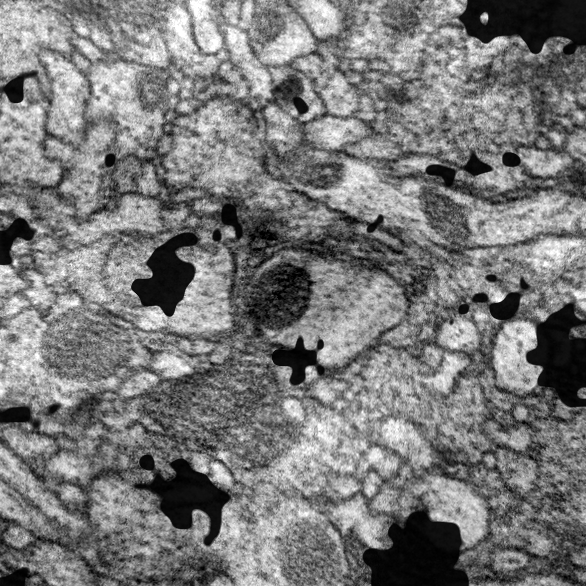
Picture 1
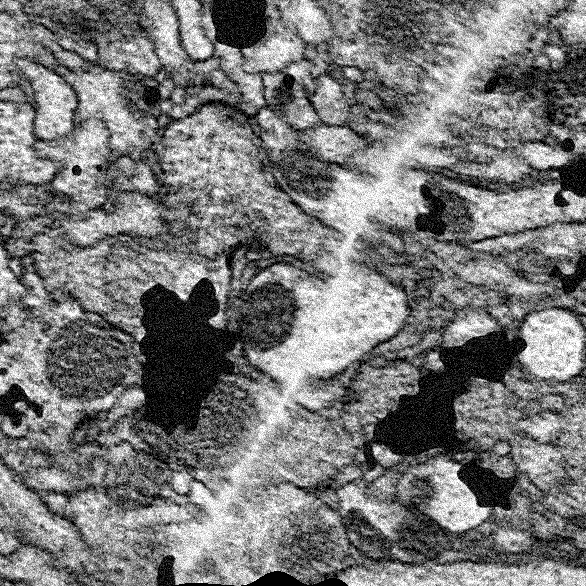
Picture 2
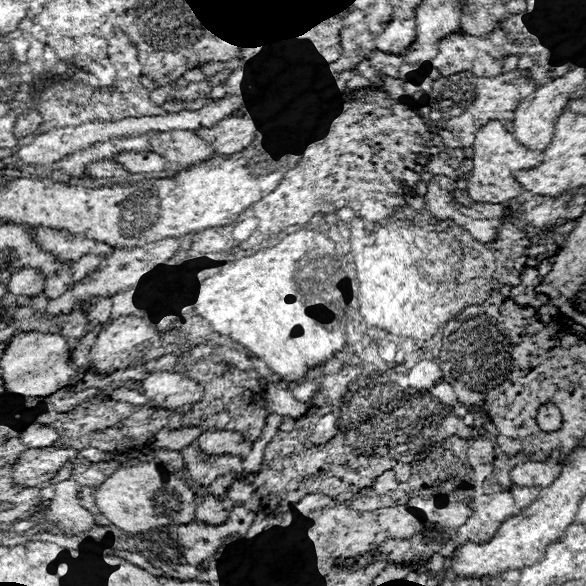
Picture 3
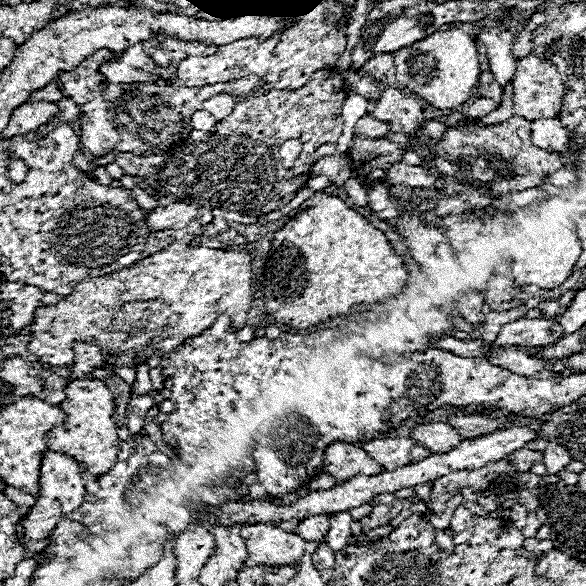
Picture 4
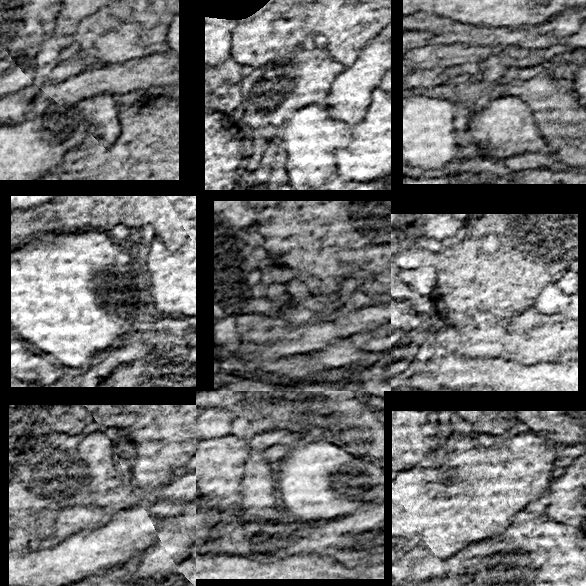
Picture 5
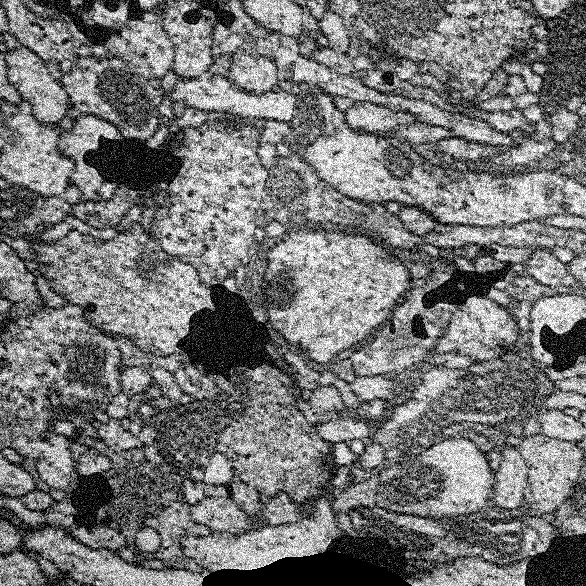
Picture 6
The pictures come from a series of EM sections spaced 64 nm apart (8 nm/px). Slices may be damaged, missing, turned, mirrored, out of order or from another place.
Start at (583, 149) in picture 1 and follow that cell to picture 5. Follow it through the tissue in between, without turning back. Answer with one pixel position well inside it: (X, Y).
(223, 331)

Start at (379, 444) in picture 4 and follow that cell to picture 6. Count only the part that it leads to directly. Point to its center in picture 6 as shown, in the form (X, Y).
(422, 133)

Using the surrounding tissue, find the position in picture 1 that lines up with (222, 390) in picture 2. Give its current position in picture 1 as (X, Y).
(240, 370)

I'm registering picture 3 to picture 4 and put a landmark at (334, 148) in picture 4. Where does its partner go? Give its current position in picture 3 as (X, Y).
(279, 427)

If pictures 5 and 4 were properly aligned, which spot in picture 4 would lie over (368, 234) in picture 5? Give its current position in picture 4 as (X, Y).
(423, 558)

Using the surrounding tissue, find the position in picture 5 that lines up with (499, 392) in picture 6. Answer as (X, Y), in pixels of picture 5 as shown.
(270, 392)

